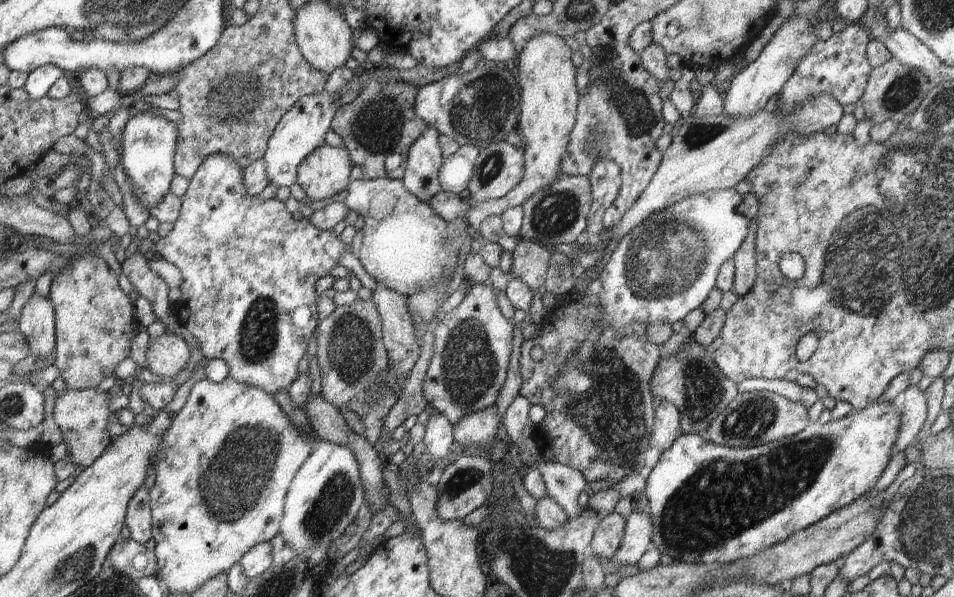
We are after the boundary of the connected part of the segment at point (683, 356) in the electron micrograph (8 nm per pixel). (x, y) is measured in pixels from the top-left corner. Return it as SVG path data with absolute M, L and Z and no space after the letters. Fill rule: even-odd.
M694 337L674 355L663 357L662 362L653 371L650 393L660 402L672 404L680 414L680 429L683 434L688 432L704 432L712 424L712 420L736 398L739 391L737 385L729 380L716 367L708 355L707 348L697 344Z

